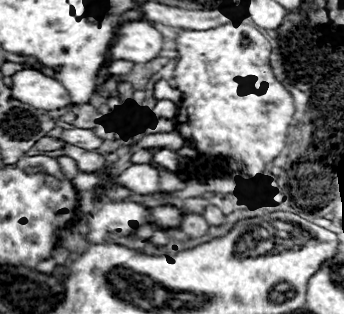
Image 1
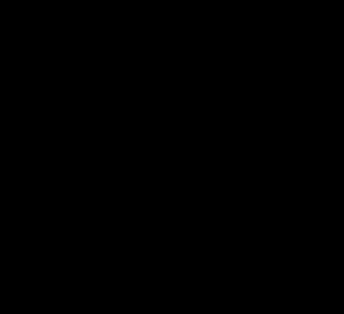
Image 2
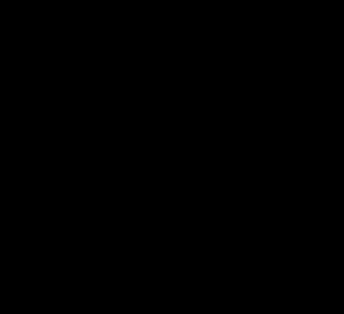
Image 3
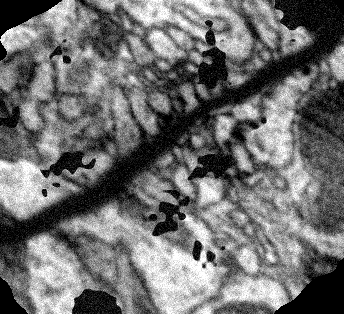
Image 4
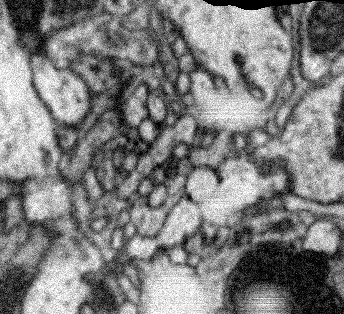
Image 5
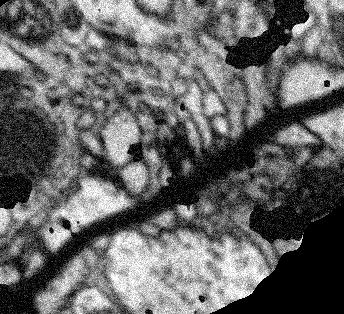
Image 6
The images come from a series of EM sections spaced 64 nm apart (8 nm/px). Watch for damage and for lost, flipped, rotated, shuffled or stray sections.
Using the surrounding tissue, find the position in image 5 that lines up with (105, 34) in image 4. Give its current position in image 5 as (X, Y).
(162, 27)

